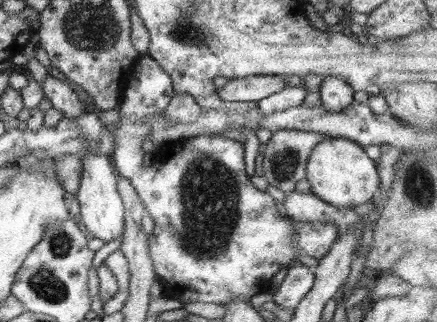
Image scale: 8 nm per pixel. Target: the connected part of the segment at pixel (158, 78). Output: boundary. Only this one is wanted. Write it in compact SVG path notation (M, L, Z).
M144 51L141 52L140 57L136 61L129 78L125 82L123 93L121 96L121 103L119 104L120 112L118 117L120 118L119 126L115 129L115 148L110 155L113 161L115 170L122 177L127 177L136 191L139 193L140 200L145 204L145 208L150 212L155 226L152 234L149 235L149 254L152 258L153 268L157 275L157 281L163 285L163 295L176 297L185 304L194 301L203 301L204 303L218 303L218 305L227 305L231 301L250 301L252 295L267 291L272 282L272 277L284 269L289 267L291 261L296 261L298 254L303 254L314 257L314 259L320 259L327 254L332 247L332 244L339 238L337 225L334 225L331 221L322 223L320 221L296 221L291 217L287 217L284 211L280 210L280 205L276 204L276 201L269 195L268 192L262 192L258 190L250 181L250 177L245 172L244 165L244 144L226 136L198 136L188 138L186 143L182 143L182 151L174 152L172 157L164 164L152 164L151 166L145 166L143 164L143 141L152 136L152 123L151 118L155 114L158 114L165 110L170 103L174 95L173 83L171 77L162 69L160 65L149 57Z

